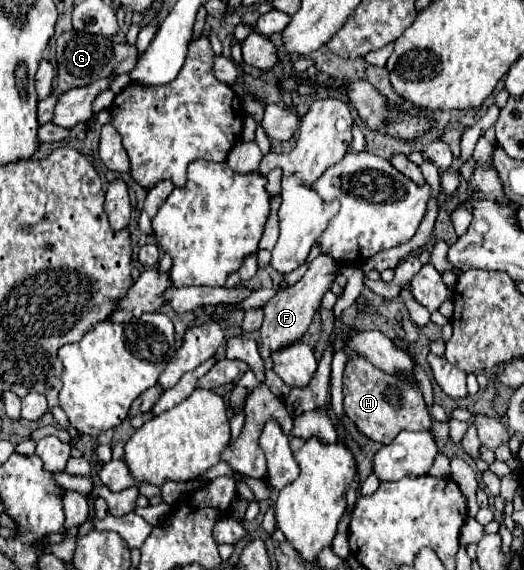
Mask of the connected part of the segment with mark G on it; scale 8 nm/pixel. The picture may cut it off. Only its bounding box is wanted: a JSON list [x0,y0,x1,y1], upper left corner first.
[38,31,138,125]

